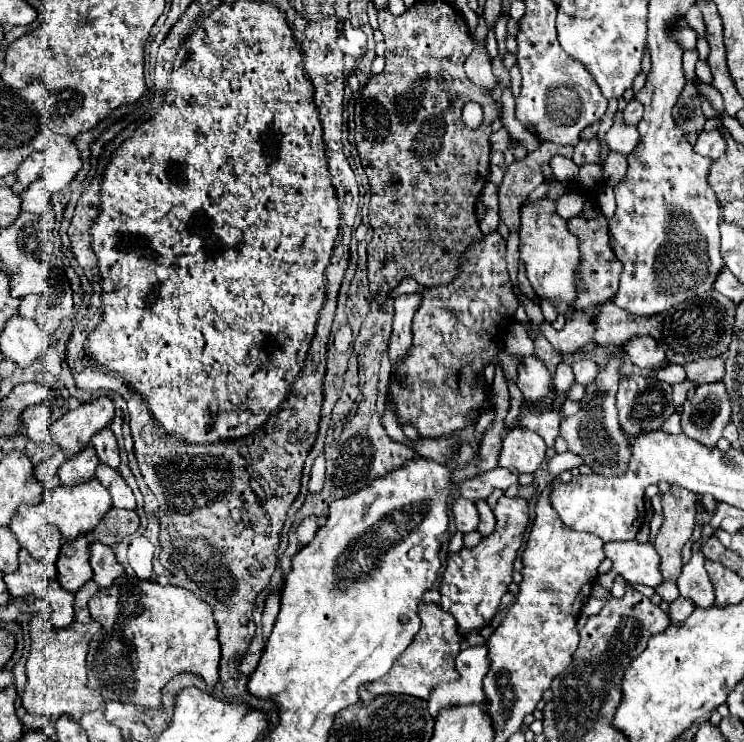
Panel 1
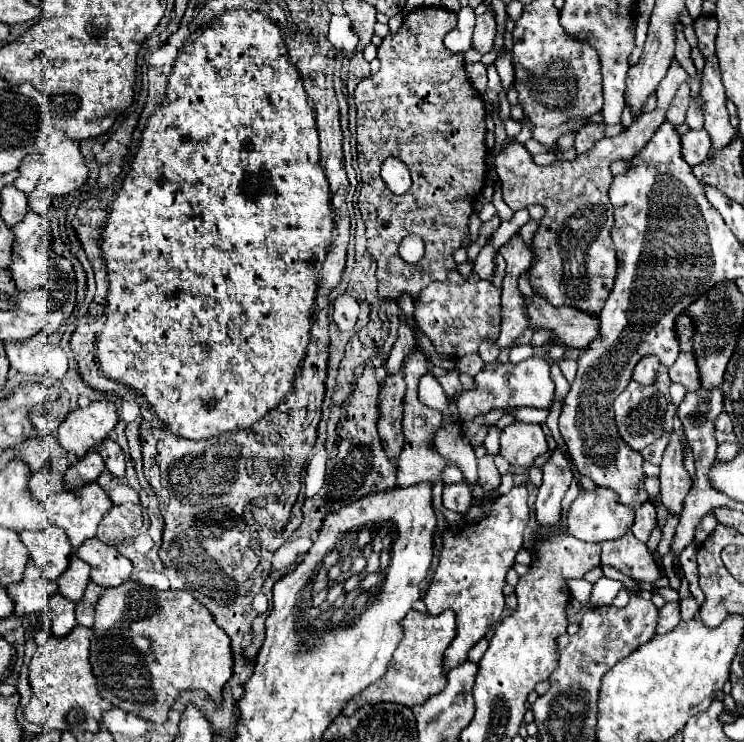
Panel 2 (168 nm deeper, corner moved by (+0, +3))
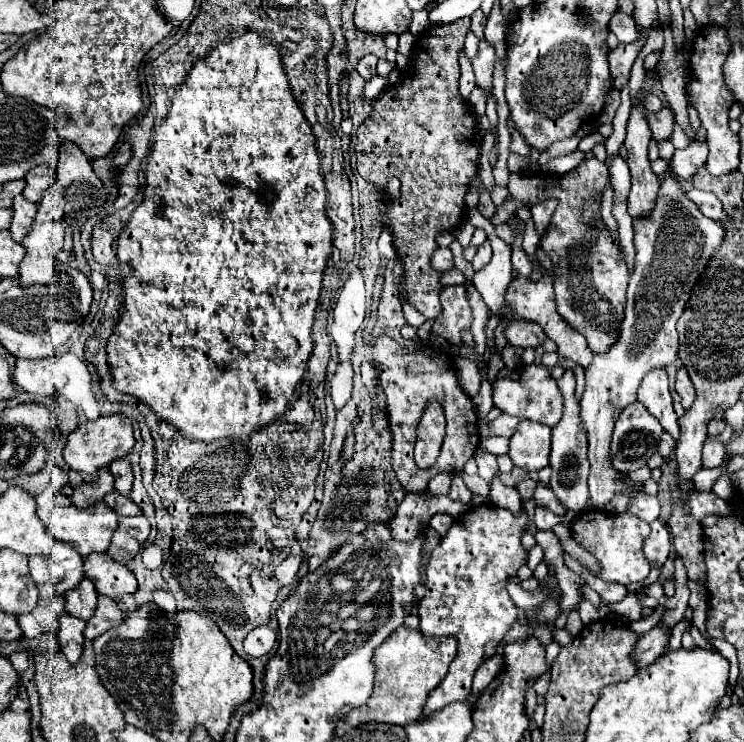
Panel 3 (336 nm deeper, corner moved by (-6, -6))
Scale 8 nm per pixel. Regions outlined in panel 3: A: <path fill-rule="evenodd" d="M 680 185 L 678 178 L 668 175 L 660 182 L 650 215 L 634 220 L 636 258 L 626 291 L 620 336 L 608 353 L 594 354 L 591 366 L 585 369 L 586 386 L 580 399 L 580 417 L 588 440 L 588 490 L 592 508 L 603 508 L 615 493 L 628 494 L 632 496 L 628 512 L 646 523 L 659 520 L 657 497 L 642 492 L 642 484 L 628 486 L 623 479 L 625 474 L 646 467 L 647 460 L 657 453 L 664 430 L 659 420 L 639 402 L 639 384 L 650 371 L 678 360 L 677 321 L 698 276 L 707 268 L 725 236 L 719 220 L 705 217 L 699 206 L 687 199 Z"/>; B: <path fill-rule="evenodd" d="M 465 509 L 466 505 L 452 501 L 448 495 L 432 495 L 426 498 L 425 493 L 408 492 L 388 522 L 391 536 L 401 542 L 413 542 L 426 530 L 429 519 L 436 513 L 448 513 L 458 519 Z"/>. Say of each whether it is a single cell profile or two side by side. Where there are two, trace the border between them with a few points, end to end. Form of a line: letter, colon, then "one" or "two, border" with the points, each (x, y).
A: two, border (638, 400), (631, 402), (616, 417), (610, 435), (610, 464), (624, 475)
B: one

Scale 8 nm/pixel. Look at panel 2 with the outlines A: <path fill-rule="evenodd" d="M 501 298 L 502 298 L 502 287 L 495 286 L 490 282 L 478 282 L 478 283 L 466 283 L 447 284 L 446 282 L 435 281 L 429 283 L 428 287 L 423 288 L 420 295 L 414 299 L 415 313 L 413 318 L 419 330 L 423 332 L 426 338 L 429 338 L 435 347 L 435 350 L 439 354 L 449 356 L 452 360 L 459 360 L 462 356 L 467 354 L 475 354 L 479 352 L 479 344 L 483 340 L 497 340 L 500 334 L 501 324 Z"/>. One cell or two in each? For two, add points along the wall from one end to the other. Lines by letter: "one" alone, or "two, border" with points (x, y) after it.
A: one

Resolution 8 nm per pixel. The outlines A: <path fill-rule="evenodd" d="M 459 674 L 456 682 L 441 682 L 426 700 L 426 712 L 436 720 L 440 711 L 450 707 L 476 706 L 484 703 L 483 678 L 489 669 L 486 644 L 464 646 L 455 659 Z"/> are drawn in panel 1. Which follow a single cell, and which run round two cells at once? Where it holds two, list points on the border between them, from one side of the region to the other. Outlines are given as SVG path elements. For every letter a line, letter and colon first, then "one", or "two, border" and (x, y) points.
A: one

